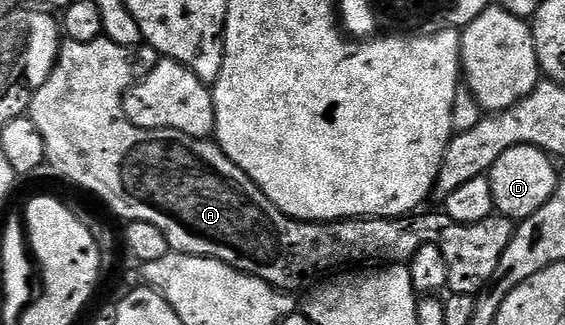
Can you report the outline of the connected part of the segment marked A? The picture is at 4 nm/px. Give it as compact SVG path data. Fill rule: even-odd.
M104 38L92 40L91 42L75 42L74 40L66 39L60 45L53 67L49 69L47 82L43 82L39 86L39 90L31 98L27 113L29 119L35 122L39 134L43 134L43 146L45 147L45 159L48 167L53 167L63 179L70 180L73 184L78 184L83 191L90 192L93 196L98 196L115 215L122 216L122 221L138 220L139 222L151 222L151 226L156 226L157 229L163 230L163 238L167 238L172 251L191 254L192 256L210 256L216 260L221 260L224 264L229 264L232 268L237 268L239 271L247 273L248 276L259 278L263 282L270 284L273 288L280 288L282 292L288 292L290 294L297 294L297 291L304 284L310 283L309 285L312 285L318 278L329 274L324 274L324 272L329 272L332 268L341 268L344 264L353 264L349 266L365 266L370 262L376 262L381 266L405 264L411 256L409 243L412 242L413 236L417 239L417 242L434 244L443 254L443 258L447 262L447 274L449 275L448 291L450 293L473 296L480 292L481 287L491 278L491 274L495 274L495 266L499 266L499 258L503 258L503 250L507 250L507 246L513 237L514 229L514 225L500 214L488 216L487 218L483 218L483 222L475 222L474 224L460 224L452 220L450 216L444 214L438 214L438 216L421 216L422 214L417 214L412 218L402 219L400 222L396 220L380 220L374 216L356 216L354 220L331 220L328 222L295 220L293 217L279 211L267 198L267 194L263 194L263 190L259 190L257 183L242 168L235 166L235 162L231 162L231 158L227 158L223 154L223 150L212 139L193 138L186 143L180 135L164 132L163 130L143 130L139 126L135 126L125 116L125 93L127 91L125 76L129 76L133 72L133 55L134 53L130 49L119 46L115 42Z

